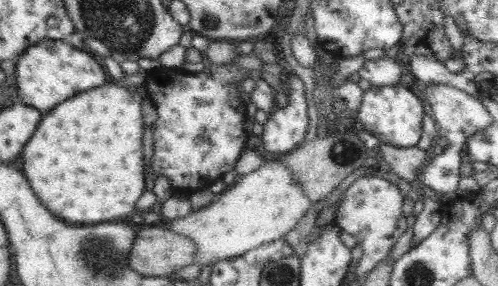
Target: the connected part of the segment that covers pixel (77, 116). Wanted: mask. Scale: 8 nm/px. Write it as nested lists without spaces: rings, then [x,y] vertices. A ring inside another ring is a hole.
[[[103,84],[95,87],[89,92],[81,92],[71,97],[71,100],[65,100],[57,104],[57,108],[53,108],[51,114],[43,116],[41,124],[37,126],[37,132],[31,136],[31,140],[25,144],[25,148],[21,151],[19,162],[23,162],[23,174],[29,180],[35,196],[41,200],[41,204],[45,204],[45,208],[49,208],[49,212],[53,212],[53,216],[59,216],[67,222],[73,224],[97,224],[97,222],[105,223],[105,220],[124,221],[129,212],[133,212],[135,202],[139,200],[139,196],[145,190],[145,178],[143,178],[143,152],[141,152],[141,136],[143,136],[143,120],[141,120],[141,96],[129,92],[125,85],[121,84]]]

